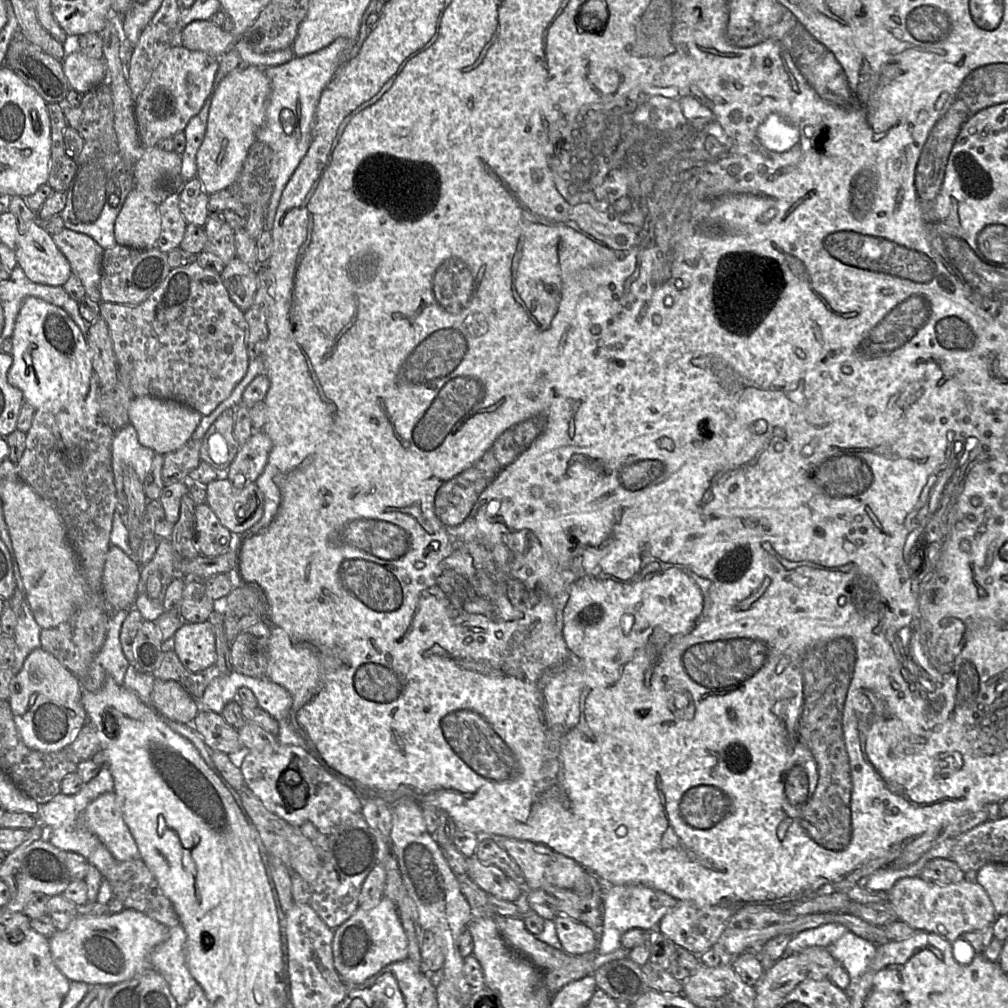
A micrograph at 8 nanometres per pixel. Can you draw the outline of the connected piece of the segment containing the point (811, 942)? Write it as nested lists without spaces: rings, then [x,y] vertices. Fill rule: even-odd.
[[[827,923],[796,934],[786,948],[786,954],[801,953],[805,948],[828,947],[842,937],[848,928],[838,923]]]

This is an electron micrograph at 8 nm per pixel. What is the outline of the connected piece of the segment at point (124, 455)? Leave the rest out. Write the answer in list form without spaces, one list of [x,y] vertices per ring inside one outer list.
[[[126,424],[115,432],[112,442],[112,455],[117,473],[131,467],[143,484],[151,467],[155,452],[139,443],[136,429]]]

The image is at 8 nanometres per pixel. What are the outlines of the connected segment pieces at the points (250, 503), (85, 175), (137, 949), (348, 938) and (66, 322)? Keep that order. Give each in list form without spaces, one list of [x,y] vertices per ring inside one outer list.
[[[229,479],[213,480],[207,484],[206,503],[234,536],[253,527],[264,513],[263,494],[253,482],[238,488]]]
[[[85,142],[82,152],[76,160],[77,172],[67,190],[66,206],[60,213],[65,228],[86,234],[93,238],[104,250],[113,248],[115,240],[115,221],[126,200],[120,199],[117,207],[108,202],[107,182],[118,163],[119,154],[104,154],[93,143]]]
[[[124,909],[112,915],[78,914],[65,930],[49,938],[49,947],[54,964],[69,981],[111,986],[152,968],[150,954],[167,937],[167,926],[139,911]]]
[[[382,896],[373,908],[358,908],[334,930],[332,941],[334,967],[339,976],[350,984],[360,985],[390,963],[408,955],[408,939],[403,929],[397,905]]]
[[[27,297],[11,338],[13,362],[7,380],[22,391],[25,402],[35,410],[71,411],[77,402],[88,396],[93,371],[91,349],[85,335],[65,310],[42,299]]]

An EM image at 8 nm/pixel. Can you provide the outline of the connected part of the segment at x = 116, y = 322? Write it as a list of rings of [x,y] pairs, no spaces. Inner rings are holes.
[[[198,262],[172,268],[156,290],[139,305],[101,302],[100,316],[109,328],[117,368],[124,363],[131,364],[130,386],[135,397],[174,400],[202,415],[209,415],[246,374],[249,364],[246,344],[248,326],[244,312],[230,299],[220,274],[202,267]]]

